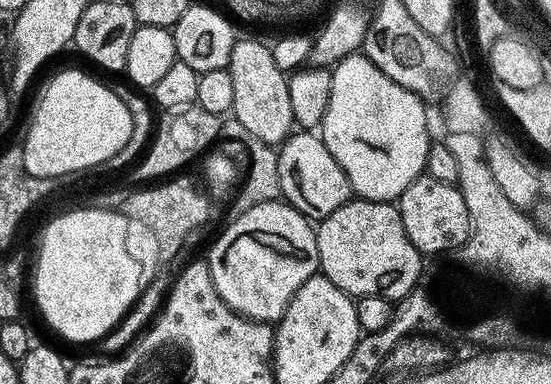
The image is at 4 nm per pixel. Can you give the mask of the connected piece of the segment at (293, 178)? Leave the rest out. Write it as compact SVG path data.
M300 129L295 133L289 134L277 150L278 180L281 181L280 194L305 218L319 221L353 198L350 177L346 177L342 165L334 161L334 153L326 149L323 139L315 130Z

